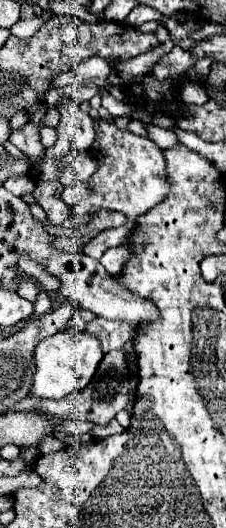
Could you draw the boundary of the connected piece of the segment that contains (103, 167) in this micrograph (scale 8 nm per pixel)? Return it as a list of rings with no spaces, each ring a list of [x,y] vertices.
[[[98,116],[98,122],[94,122],[94,130],[96,130],[96,140],[94,140],[94,144],[92,144],[92,148],[90,148],[90,152],[92,152],[92,156],[94,156],[94,160],[98,162],[98,170],[90,176],[90,180],[86,180],[84,184],[82,184],[82,188],[80,188],[80,182],[76,184],[78,186],[78,202],[72,206],[72,216],[74,216],[74,220],[76,220],[76,228],[80,230],[82,226],[86,226],[88,224],[88,218],[92,218],[98,210],[114,210],[114,212],[122,212],[130,222],[134,222],[136,218],[138,218],[138,214],[144,214],[144,212],[148,212],[154,204],[158,204],[160,200],[164,200],[164,196],[166,196],[166,192],[168,192],[168,180],[166,180],[166,166],[164,166],[164,156],[162,156],[162,150],[150,140],[150,138],[144,138],[144,136],[136,136],[136,134],[132,134],[132,132],[128,132],[128,130],[120,130],[114,122],[108,122],[108,120],[104,120],[102,116]]]

